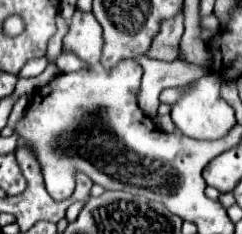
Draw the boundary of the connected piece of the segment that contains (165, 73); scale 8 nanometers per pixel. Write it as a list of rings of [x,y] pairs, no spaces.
[[[146,54],[134,58],[142,68],[144,68],[144,78],[140,86],[140,110],[148,118],[156,118],[156,110],[160,106],[160,92],[170,86],[182,86],[188,84],[196,78],[200,78],[206,68],[200,68],[196,64],[188,64],[184,60],[174,60],[174,62],[164,62],[164,60],[152,60]]]

